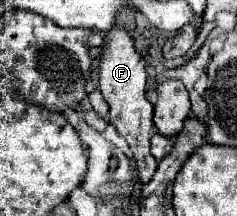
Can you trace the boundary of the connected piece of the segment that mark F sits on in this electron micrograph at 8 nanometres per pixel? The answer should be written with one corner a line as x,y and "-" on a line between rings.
114,26
114,30
106,32
106,44
102,44
102,50
104,50
104,56
98,66
98,74
100,74
98,90
102,92
104,100
110,106
108,122
128,142
134,162
136,162
140,184
146,186
152,180
152,176
158,168
158,162
150,154
150,130
152,130
152,108
154,106
146,100
144,60
136,54
130,34
126,30
118,30
116,26

